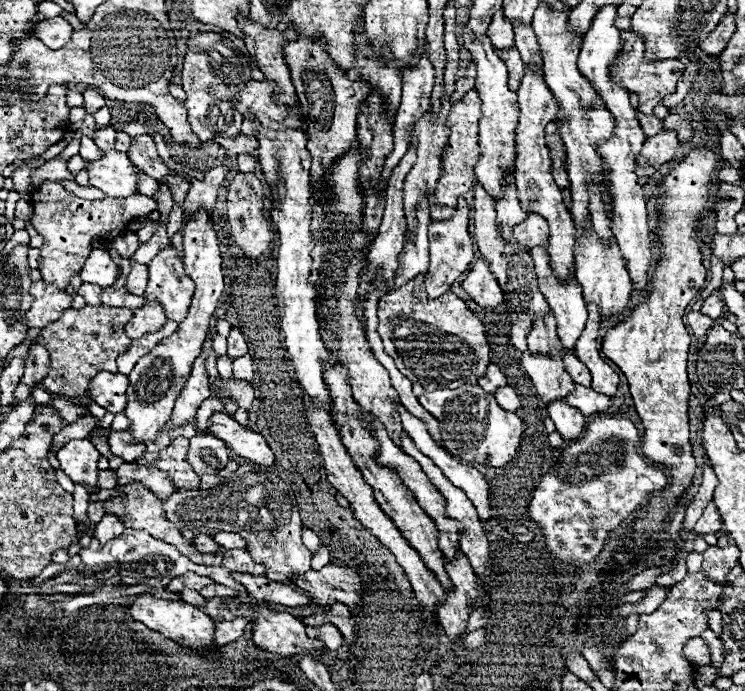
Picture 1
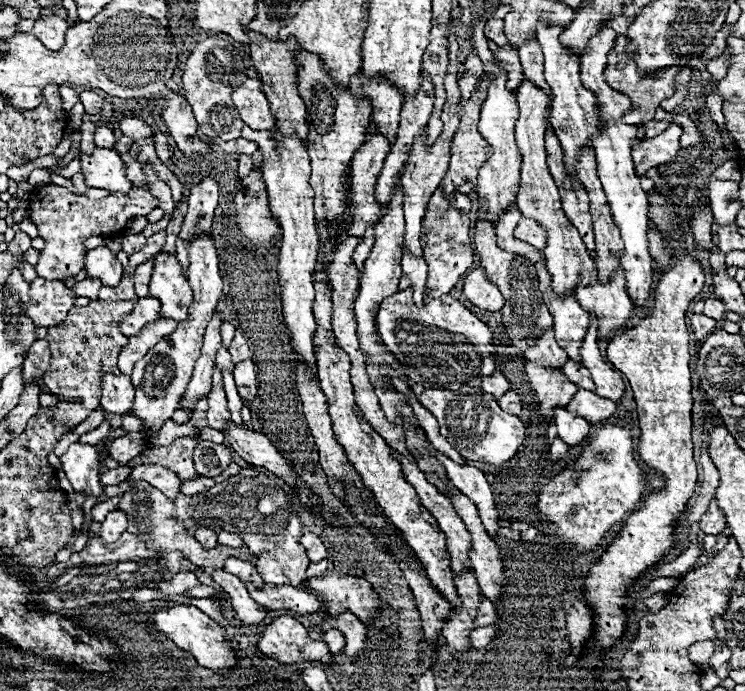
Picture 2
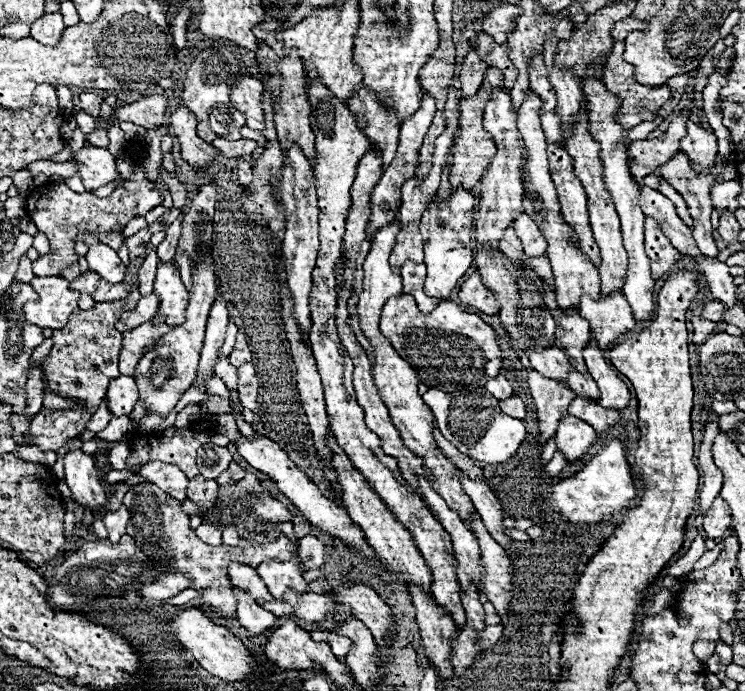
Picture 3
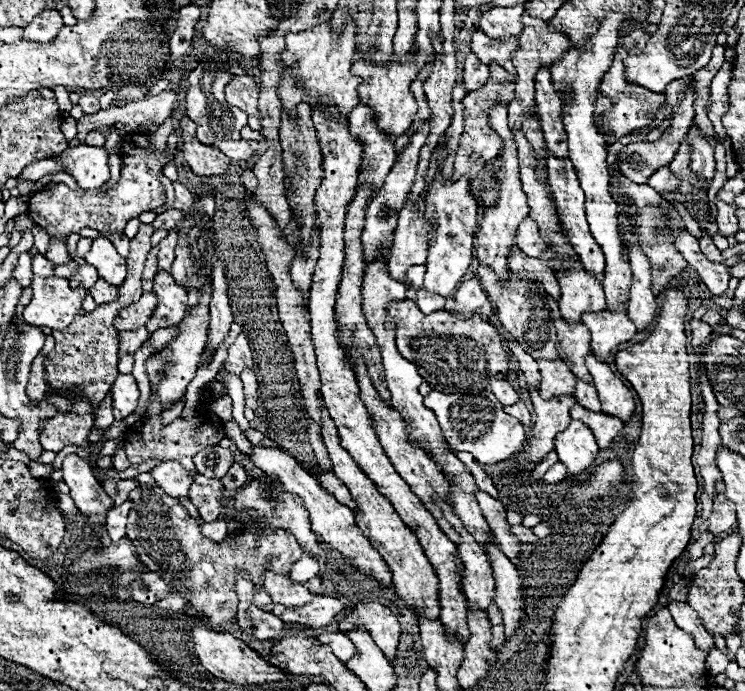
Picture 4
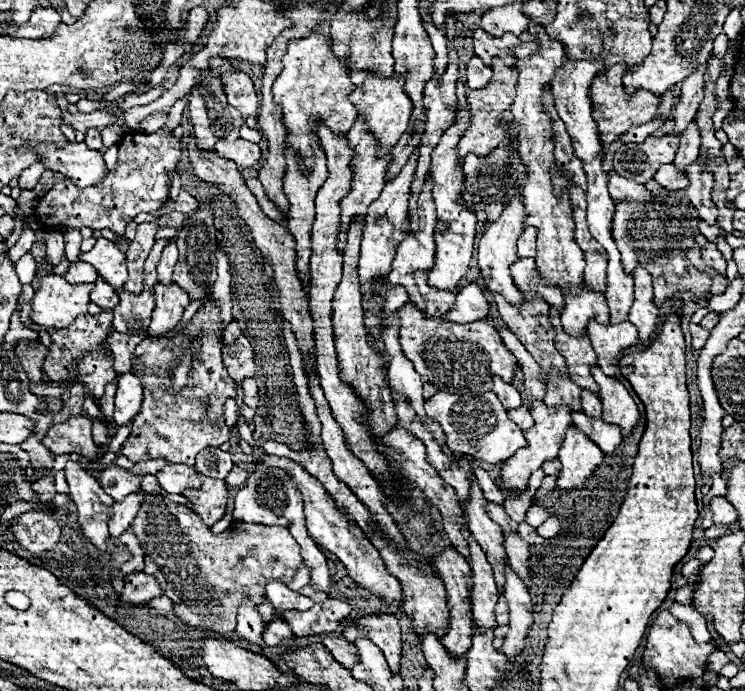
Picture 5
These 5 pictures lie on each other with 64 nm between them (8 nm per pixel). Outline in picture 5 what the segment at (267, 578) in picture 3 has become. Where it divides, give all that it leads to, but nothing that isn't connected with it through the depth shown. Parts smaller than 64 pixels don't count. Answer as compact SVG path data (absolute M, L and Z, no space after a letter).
M270 582L270 584L266 586L266 598L268 598L270 604L274 606L274 616L280 618L280 620L284 620L282 614L284 614L286 610L306 612L306 610L312 608L312 604L314 604L310 598L306 598L306 596L302 596L302 594L298 594L298 592L288 590L288 586L282 584L282 582Z

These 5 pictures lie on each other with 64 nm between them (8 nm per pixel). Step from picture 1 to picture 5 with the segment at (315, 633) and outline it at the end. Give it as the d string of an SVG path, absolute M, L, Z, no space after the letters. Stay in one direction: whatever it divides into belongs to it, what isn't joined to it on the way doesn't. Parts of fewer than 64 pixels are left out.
M322 636L322 644L328 648L328 652L334 656L336 662L340 662L344 668L352 670L352 664L356 664L356 660L360 660L358 648L348 644L342 636Z

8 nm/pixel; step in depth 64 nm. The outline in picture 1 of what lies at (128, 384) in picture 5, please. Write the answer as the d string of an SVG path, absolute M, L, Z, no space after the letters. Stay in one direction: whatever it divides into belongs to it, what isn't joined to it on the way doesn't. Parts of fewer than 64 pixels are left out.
M100 372L90 382L94 402L100 404L102 408L106 408L112 414L126 410L126 404L128 404L126 390L128 390L128 386L130 386L128 376L112 374L112 372Z

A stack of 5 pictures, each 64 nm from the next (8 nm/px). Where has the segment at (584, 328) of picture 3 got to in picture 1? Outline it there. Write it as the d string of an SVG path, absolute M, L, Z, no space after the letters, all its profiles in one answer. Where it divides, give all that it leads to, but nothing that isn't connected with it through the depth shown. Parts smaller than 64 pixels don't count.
M546 244L544 246L538 246L538 248L532 248L532 258L534 258L534 266L536 266L536 276L538 276L538 288L542 292L542 296L546 298L554 318L556 318L556 324L558 324L558 338L560 338L560 344L564 344L564 348L568 348L568 352L574 352L574 346L576 346L576 340L580 338L580 332L584 330L584 324L586 324L586 304L584 304L584 298L582 298L582 290L576 282L576 278L570 278L568 282L558 282L556 276L552 274L552 268L548 266L548 254L546 254Z

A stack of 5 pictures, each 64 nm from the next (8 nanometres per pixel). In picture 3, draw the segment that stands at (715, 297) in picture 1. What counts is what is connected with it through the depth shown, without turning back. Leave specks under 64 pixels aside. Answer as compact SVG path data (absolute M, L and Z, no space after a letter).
M708 302L708 304L704 306L704 310L702 310L702 316L704 316L706 320L712 320L712 322L722 322L722 316L724 316L726 310L728 310L728 308L726 308L722 302Z

